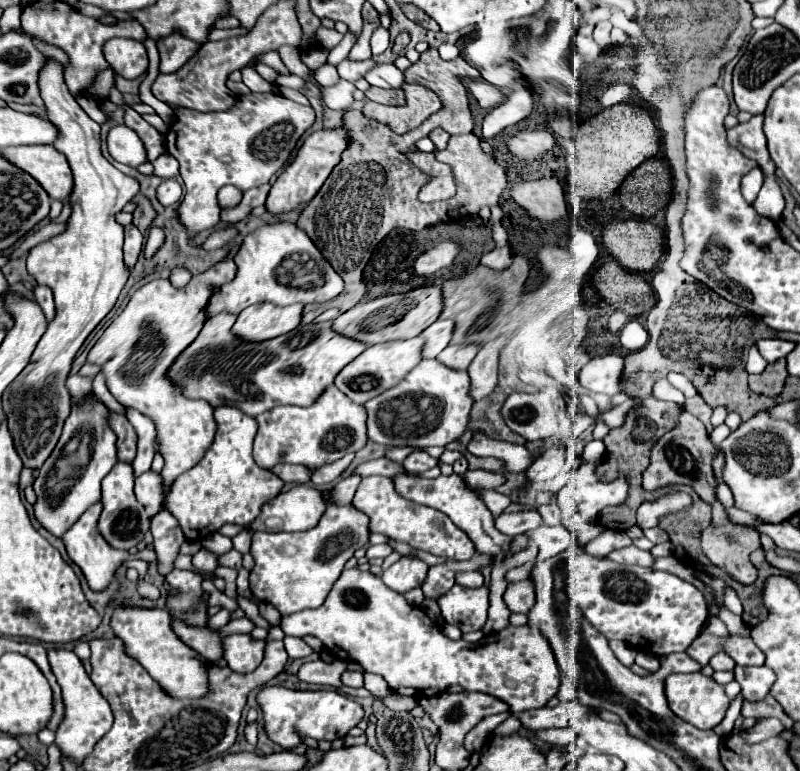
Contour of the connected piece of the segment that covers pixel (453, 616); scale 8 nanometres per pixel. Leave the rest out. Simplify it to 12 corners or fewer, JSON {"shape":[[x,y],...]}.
{"shape":[[454,584],[438,598],[442,618],[466,632],[488,620],[488,588]]}

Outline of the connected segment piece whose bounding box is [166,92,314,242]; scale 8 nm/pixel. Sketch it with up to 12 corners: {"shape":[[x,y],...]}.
{"shape":[[248,94],[180,108],[166,152],[190,242],[218,226],[216,194],[268,184],[314,110]]}

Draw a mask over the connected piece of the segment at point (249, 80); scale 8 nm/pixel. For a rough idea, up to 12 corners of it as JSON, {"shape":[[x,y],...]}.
{"shape":[[258,60],[241,70],[242,82],[252,92],[270,92],[272,84],[254,70]]}

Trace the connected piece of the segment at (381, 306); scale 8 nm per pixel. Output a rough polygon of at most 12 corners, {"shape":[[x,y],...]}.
{"shape":[[442,288],[356,304],[334,330],[368,346],[418,336],[442,314]]}

